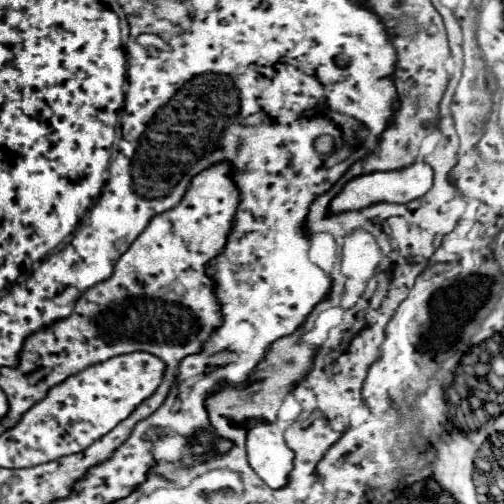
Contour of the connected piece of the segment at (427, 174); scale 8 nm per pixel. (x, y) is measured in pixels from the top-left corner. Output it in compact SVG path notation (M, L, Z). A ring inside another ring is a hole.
M414 162L408 168L394 170L394 172L374 172L374 174L364 174L354 180L350 180L344 190L332 200L330 208L332 212L346 212L346 210L362 210L370 204L376 202L396 202L396 204L406 204L412 202L420 196L424 196L434 182L434 172L426 162Z

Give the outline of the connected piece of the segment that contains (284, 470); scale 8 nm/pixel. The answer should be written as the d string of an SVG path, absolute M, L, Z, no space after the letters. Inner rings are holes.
M246 422L248 428L248 462L252 470L272 488L280 490L288 486L290 472L294 468L294 452L286 446L284 436L276 424Z

